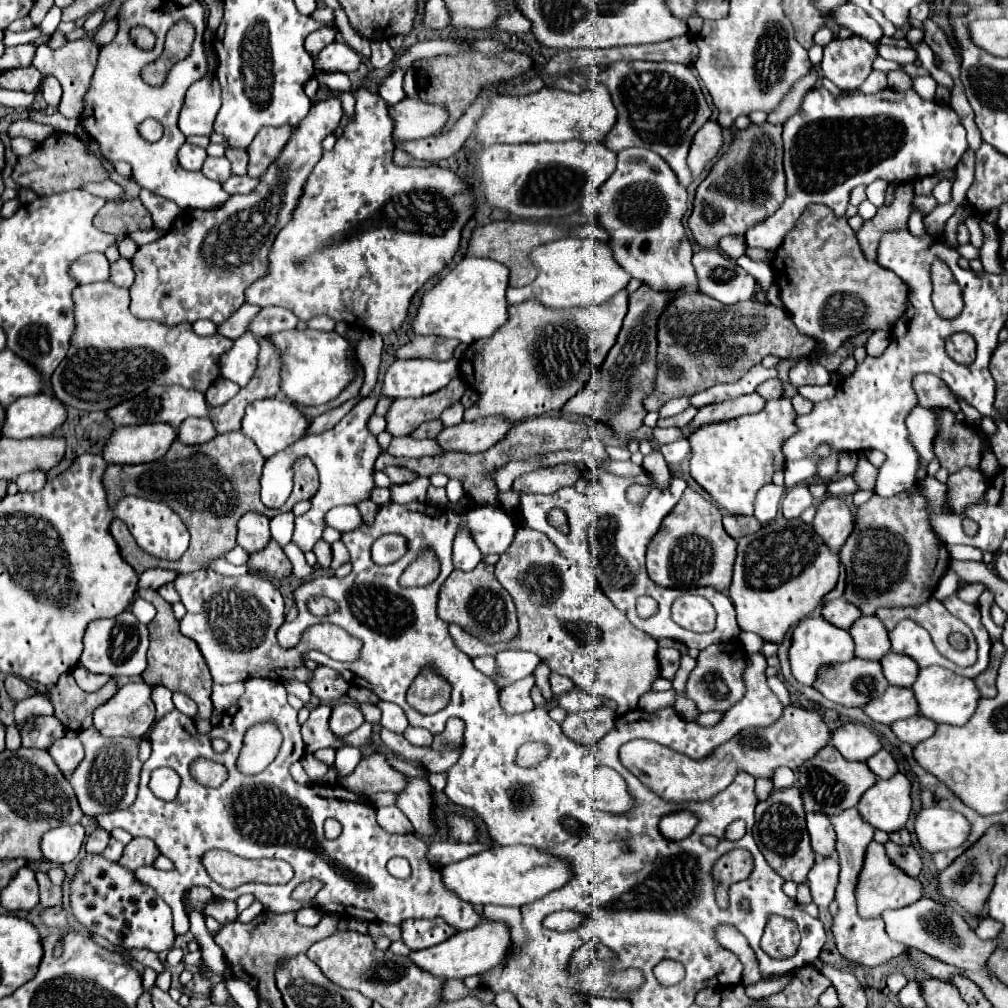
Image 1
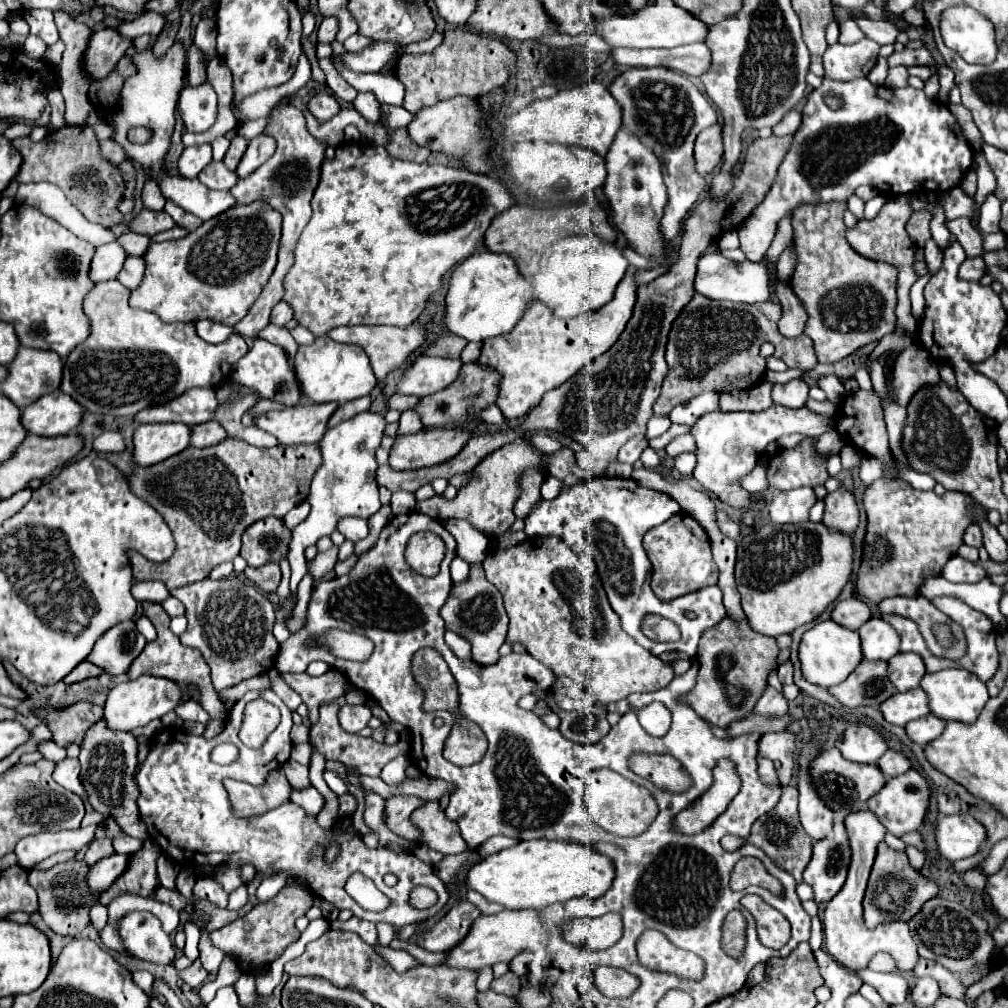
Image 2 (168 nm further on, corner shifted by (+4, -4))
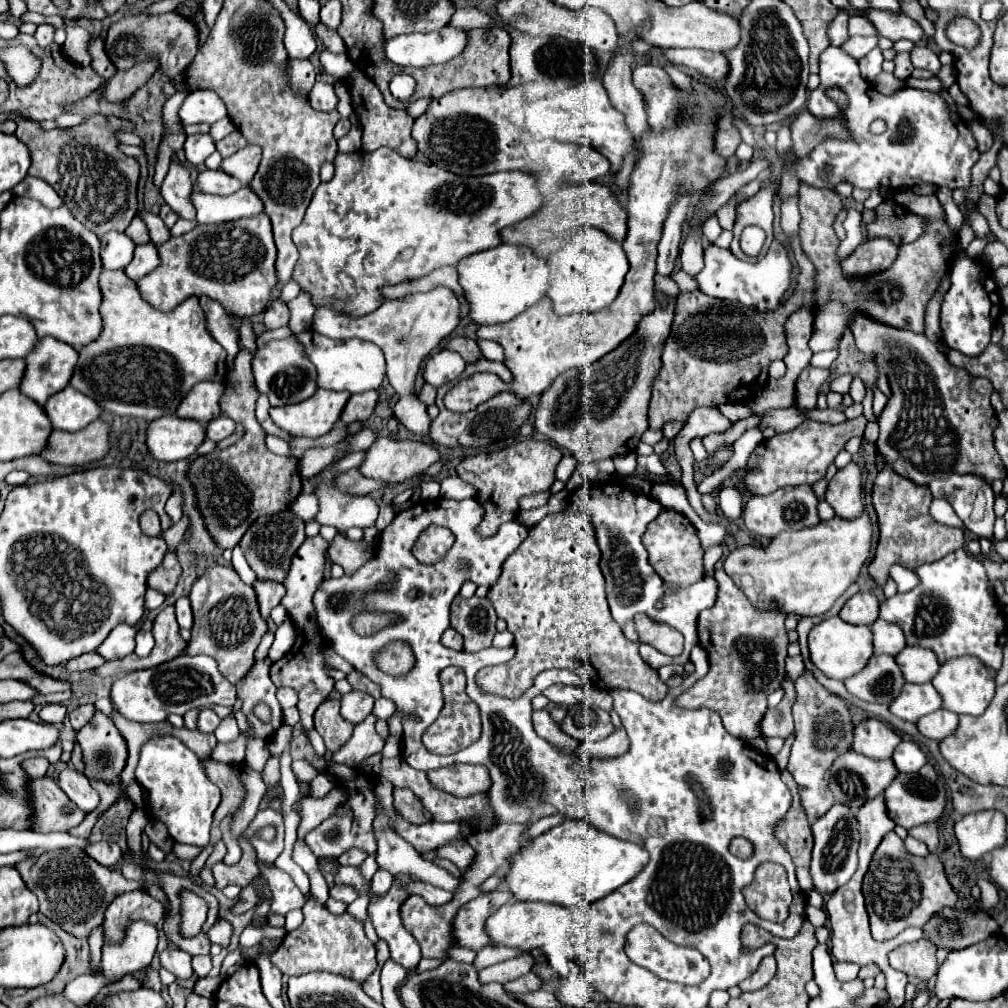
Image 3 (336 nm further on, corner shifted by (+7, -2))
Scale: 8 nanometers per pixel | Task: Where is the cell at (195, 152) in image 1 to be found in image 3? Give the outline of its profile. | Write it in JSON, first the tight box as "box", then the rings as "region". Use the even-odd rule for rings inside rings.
{"box":[185,134,215,166],"region":[[[191,134],[187,136],[185,140],[185,156],[187,160],[197,166],[197,164],[203,164],[205,158],[215,152],[215,144],[213,144],[213,138],[211,134]]]}

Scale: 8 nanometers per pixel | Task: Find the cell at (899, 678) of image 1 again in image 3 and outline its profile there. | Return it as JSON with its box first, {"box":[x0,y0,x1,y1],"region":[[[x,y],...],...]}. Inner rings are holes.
{"box":[897,646,939,684],"region":[[[907,646],[901,654],[897,654],[897,664],[905,672],[905,680],[913,684],[931,682],[939,670],[939,662],[933,650]]]}

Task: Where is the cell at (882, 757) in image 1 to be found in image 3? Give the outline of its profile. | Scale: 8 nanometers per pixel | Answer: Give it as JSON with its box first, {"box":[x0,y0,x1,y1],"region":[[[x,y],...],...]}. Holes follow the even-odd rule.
{"box":[893,740,927,772],"region":[[[903,740],[893,752],[893,762],[899,772],[917,772],[921,766],[927,764],[927,756],[919,744]]]}

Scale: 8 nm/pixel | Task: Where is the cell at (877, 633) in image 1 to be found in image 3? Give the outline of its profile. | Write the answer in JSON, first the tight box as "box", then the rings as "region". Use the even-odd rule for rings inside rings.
{"box":[873,620,905,656],"region":[[[877,620],[873,626],[873,644],[875,644],[875,654],[891,654],[891,656],[897,656],[905,646],[905,634],[903,630],[893,624],[893,622],[887,622],[887,620]]]}

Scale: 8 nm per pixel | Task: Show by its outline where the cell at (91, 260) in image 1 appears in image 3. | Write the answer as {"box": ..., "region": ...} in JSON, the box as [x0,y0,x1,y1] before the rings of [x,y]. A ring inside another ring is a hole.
{"box":[101,232,135,270],"region":[[[107,232],[101,238],[103,268],[107,268],[107,270],[125,268],[133,258],[133,248],[135,248],[135,244],[127,234],[123,234],[123,232]]]}

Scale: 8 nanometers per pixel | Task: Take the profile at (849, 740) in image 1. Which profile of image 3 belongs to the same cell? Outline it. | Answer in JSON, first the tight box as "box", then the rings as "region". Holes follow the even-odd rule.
{"box":[853,718,901,760],"region":[[[867,718],[857,724],[853,750],[869,758],[885,760],[893,756],[893,750],[897,748],[899,742],[901,742],[901,736],[895,734],[889,728],[889,724],[877,718]]]}

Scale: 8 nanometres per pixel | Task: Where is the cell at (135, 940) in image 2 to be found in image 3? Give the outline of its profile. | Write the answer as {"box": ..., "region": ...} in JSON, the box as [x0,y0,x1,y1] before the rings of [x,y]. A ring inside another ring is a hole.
{"box":[161,948,193,980],"region":[[[167,948],[161,952],[161,966],[175,974],[179,980],[189,980],[193,976],[191,968],[191,954],[179,950],[179,948]]]}

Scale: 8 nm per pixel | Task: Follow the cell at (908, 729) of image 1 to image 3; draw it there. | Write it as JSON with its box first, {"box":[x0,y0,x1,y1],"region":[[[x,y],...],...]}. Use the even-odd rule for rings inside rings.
{"box":[917,708,959,740],"region":[[[945,708],[937,710],[937,712],[931,712],[927,716],[923,716],[919,722],[917,722],[919,730],[923,736],[927,738],[933,738],[933,740],[943,740],[947,736],[951,736],[957,726],[959,726],[959,714],[955,712],[947,712]]]}

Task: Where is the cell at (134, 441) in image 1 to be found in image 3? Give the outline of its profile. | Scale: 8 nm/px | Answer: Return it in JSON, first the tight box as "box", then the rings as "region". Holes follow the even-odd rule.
{"box":[147,418,205,462],"region":[[[157,418],[147,428],[147,446],[155,460],[175,462],[195,454],[205,440],[205,424],[185,418]]]}

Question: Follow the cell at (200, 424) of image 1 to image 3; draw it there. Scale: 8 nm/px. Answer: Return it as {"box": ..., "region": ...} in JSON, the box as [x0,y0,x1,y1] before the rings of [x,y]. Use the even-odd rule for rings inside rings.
{"box":[207,416,235,442],"region":[[[219,416],[207,424],[207,438],[213,442],[219,442],[219,440],[231,436],[233,432],[235,432],[235,422],[227,416]]]}

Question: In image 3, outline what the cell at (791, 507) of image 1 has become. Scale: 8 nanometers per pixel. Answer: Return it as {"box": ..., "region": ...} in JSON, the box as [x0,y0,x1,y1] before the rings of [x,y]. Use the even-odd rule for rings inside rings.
{"box":[743,484,821,538],"region":[[[803,484],[803,486],[795,486],[795,488],[781,488],[769,496],[753,496],[743,510],[743,520],[747,530],[751,530],[753,534],[765,536],[765,538],[775,538],[779,532],[785,530],[803,530],[803,528],[811,528],[815,524],[821,522],[819,514],[817,514],[817,498],[811,490],[811,486]]]}

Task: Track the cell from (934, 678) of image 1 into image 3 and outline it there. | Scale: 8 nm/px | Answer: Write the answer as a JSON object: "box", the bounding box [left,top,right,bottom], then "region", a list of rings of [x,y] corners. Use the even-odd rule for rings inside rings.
{"box":[933,656,997,716],"region":[[[961,656],[941,664],[937,676],[933,678],[933,686],[943,698],[943,708],[957,714],[981,716],[995,696],[995,674],[997,672],[993,668],[987,668],[975,656]]]}

